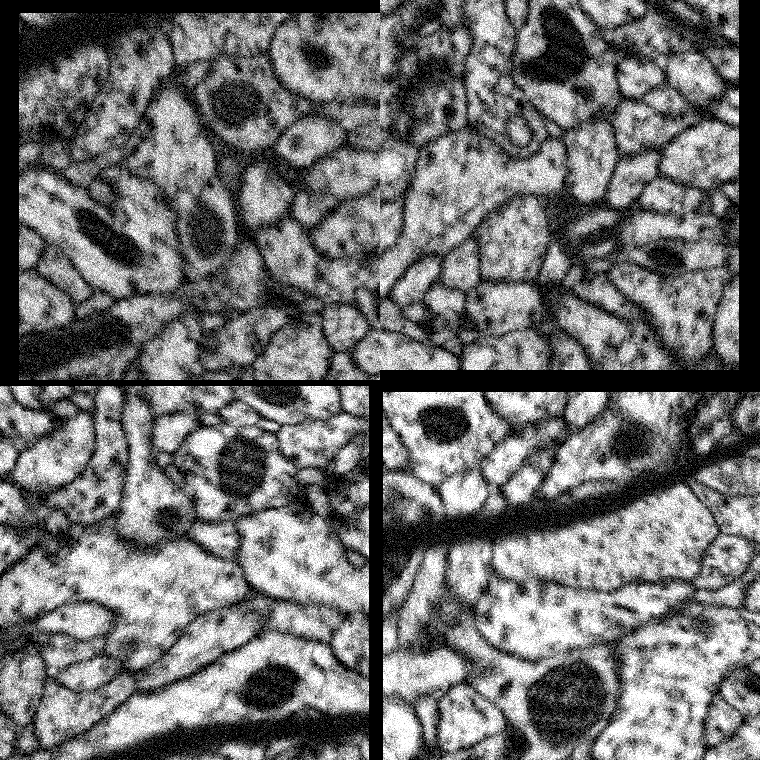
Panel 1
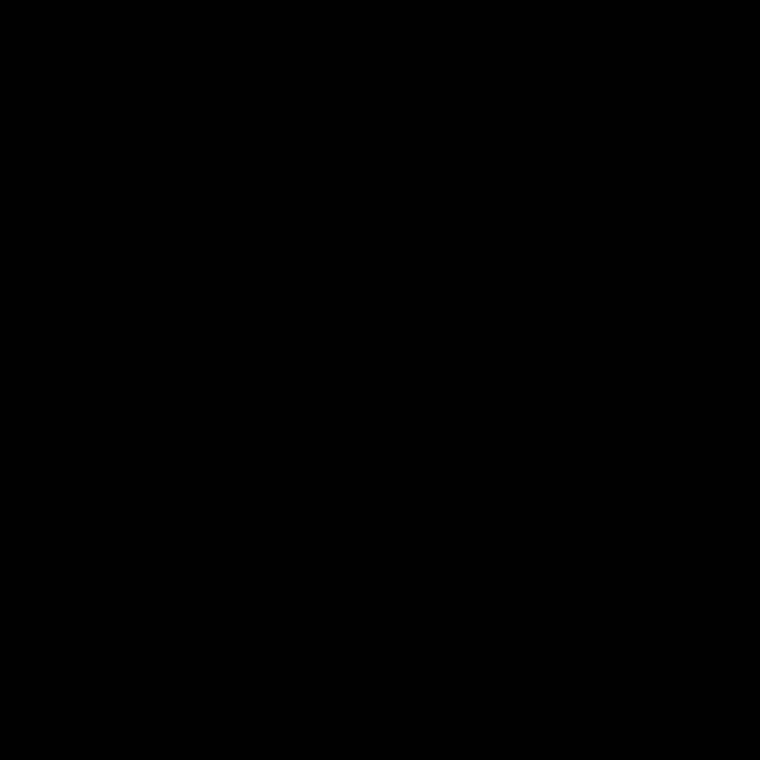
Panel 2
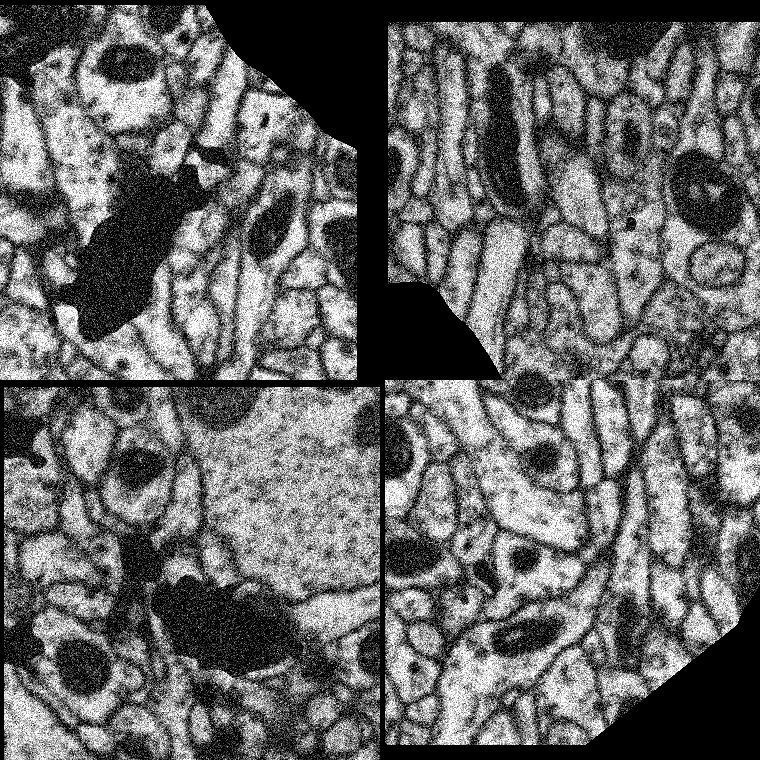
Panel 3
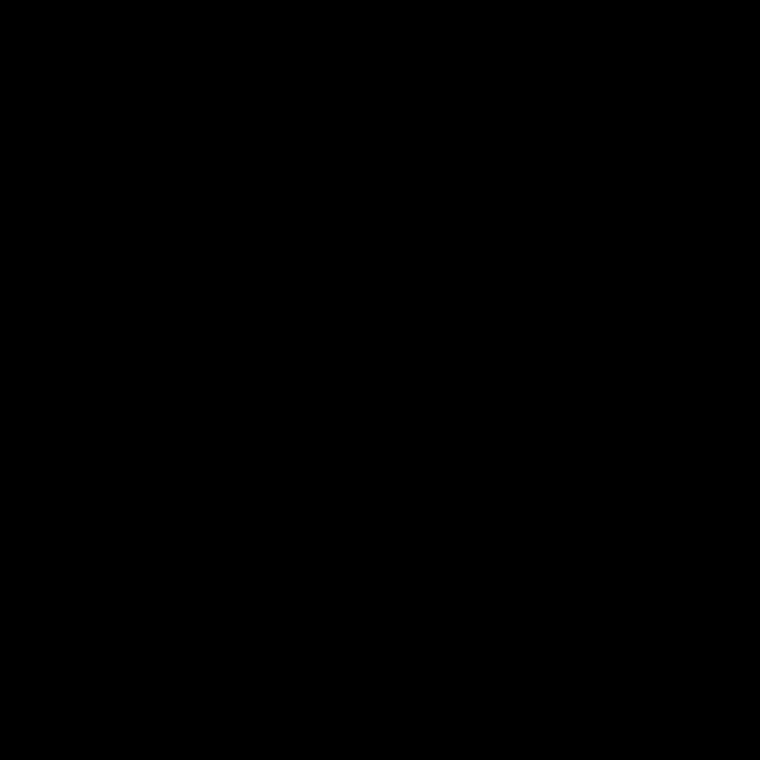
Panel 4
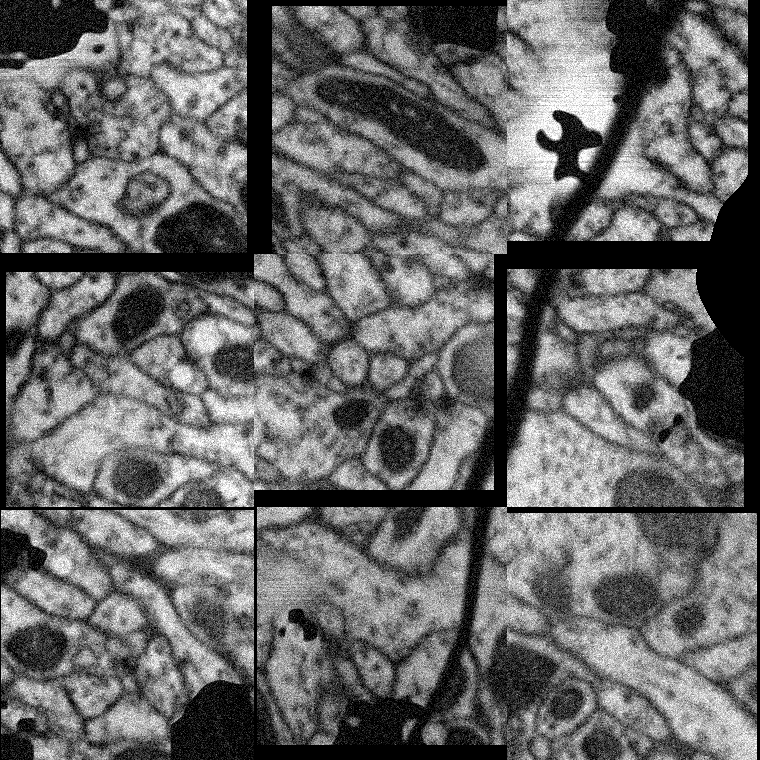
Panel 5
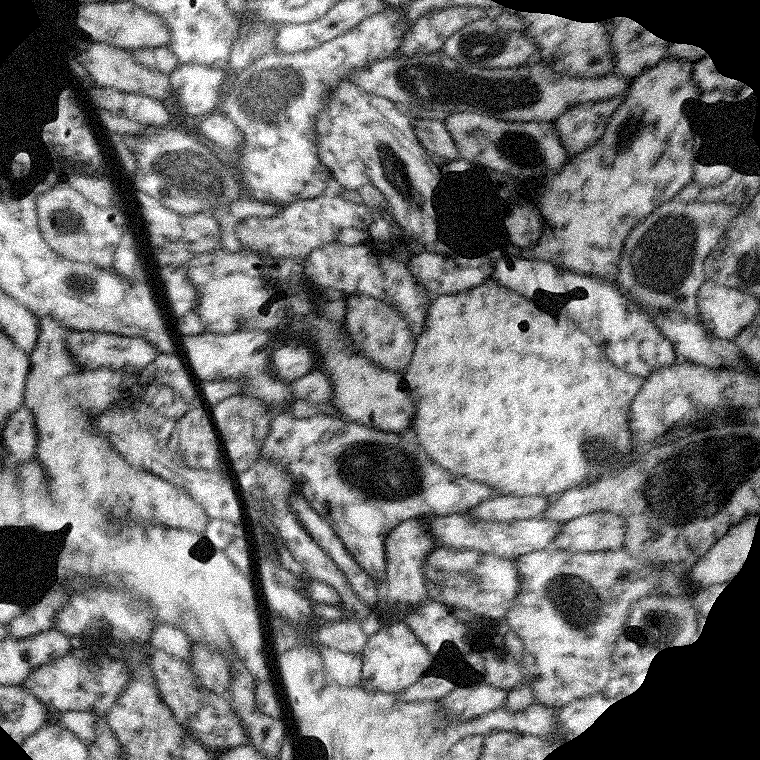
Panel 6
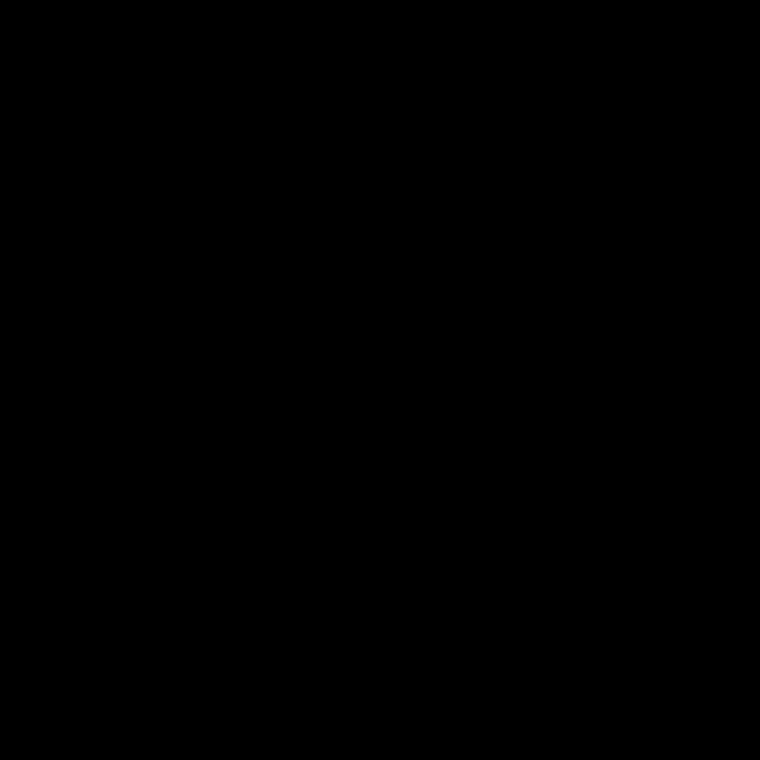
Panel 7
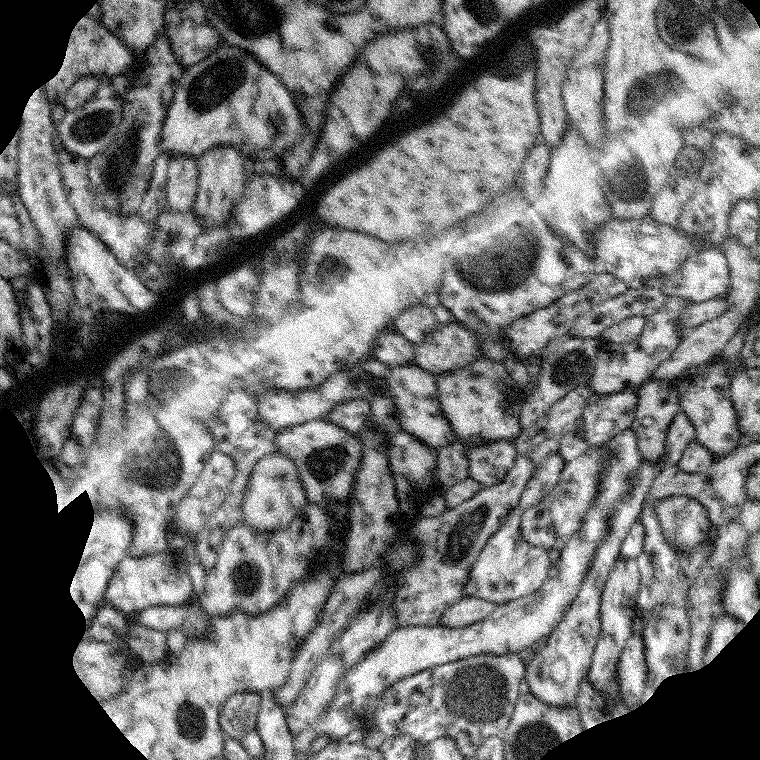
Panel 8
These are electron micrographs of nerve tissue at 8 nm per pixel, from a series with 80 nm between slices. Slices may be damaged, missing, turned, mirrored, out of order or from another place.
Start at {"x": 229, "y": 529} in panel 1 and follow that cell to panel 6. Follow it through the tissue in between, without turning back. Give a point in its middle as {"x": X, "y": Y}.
{"x": 20, "y": 437}

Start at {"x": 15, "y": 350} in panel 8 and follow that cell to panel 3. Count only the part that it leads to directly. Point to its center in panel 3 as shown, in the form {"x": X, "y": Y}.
{"x": 341, "y": 317}

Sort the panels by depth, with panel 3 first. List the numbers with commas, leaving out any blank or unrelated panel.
3, 5, 8, 6, 1

